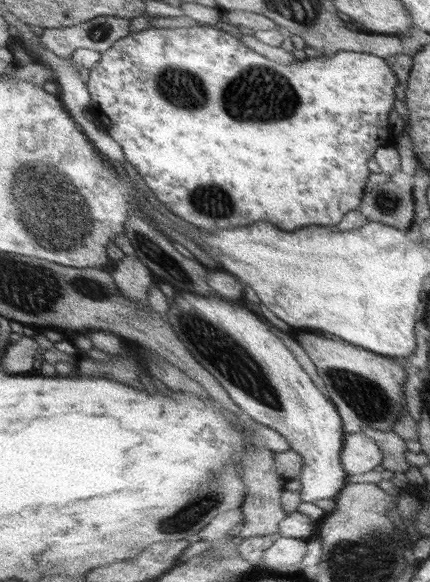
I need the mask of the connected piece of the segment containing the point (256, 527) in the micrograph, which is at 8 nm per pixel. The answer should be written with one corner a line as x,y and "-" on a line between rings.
253,442
250,450
244,452
244,463
242,466
244,481
248,485
248,496
242,507
246,514
246,523
240,532
241,538
253,538
255,536
275,535
281,537
281,525
289,517
289,512
284,506
283,496
288,480
285,477
278,477
276,453
269,448
261,448

